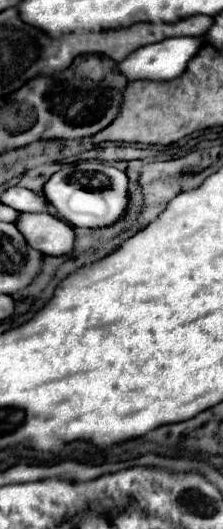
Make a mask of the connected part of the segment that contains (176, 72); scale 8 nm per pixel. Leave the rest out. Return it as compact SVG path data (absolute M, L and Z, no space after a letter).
M170 38L162 40L162 44L148 44L146 48L138 48L130 60L122 60L116 64L118 72L126 76L128 82L134 80L174 80L178 78L188 60L200 50L202 38Z

